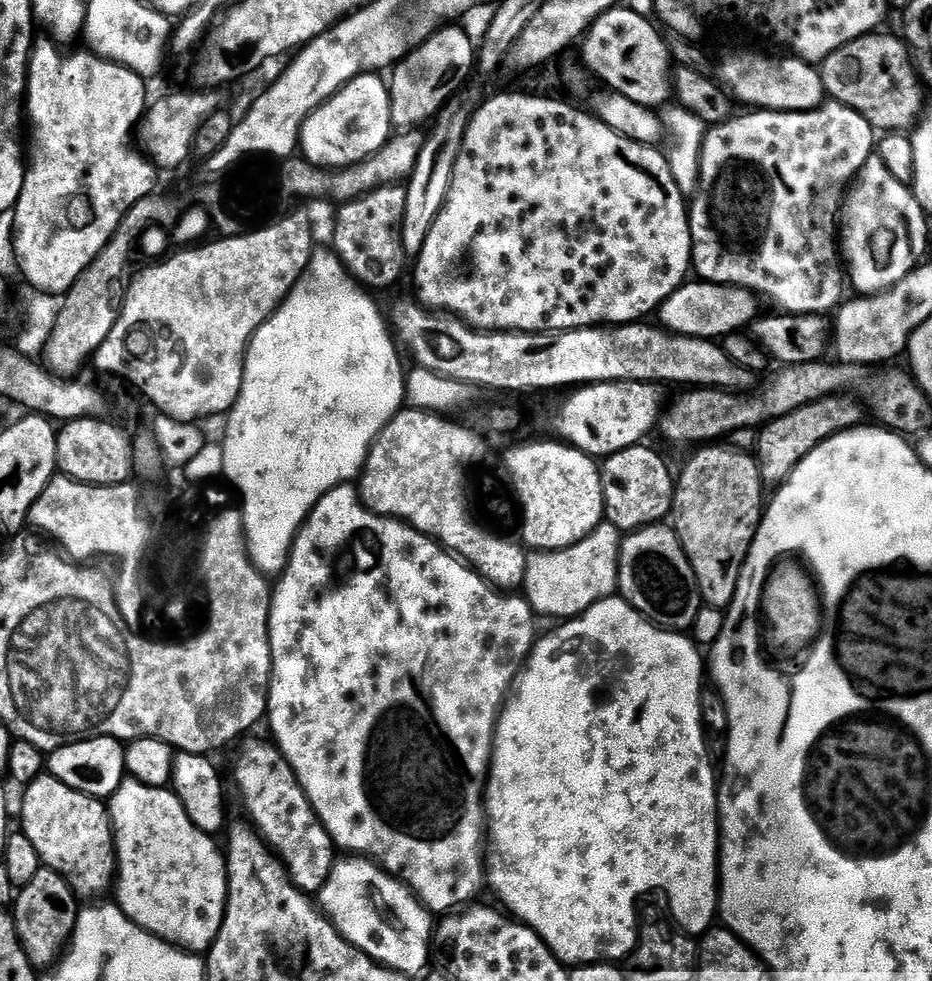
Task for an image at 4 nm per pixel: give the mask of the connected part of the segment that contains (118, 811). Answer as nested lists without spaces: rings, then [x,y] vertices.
[[[125,778],[118,786],[118,790],[107,801],[107,805],[108,815],[112,817],[112,830],[116,838],[118,879],[114,884],[114,893],[116,892],[115,903],[135,924],[142,926],[142,930],[154,934],[160,940],[165,940],[166,943],[174,945],[175,948],[182,948],[189,954],[207,953],[222,930],[222,922],[228,909],[228,866],[221,845],[219,848],[216,845],[217,841],[213,837],[202,830],[198,830],[198,826],[194,826],[194,822],[190,822],[190,818],[182,806],[182,802],[176,797],[175,791],[168,788],[151,788],[137,780]]]

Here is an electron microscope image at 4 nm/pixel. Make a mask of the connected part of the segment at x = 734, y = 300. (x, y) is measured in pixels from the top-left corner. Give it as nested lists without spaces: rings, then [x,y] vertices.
[[[695,283],[681,284],[675,294],[660,305],[659,323],[667,331],[678,336],[719,341],[732,333],[747,329],[761,315],[762,309],[759,304],[761,301],[757,293],[750,292],[747,288],[733,288],[730,284]]]

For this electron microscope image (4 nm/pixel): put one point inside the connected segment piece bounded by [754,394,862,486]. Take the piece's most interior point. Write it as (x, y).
(781, 444)

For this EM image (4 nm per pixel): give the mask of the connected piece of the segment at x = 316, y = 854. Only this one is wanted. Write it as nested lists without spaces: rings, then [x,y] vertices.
[[[252,740],[245,746],[236,764],[236,782],[240,786],[240,794],[252,815],[251,821],[268,847],[283,860],[296,887],[305,894],[319,894],[338,859],[337,849],[300,788],[290,762],[286,762],[275,743],[267,743]]]

